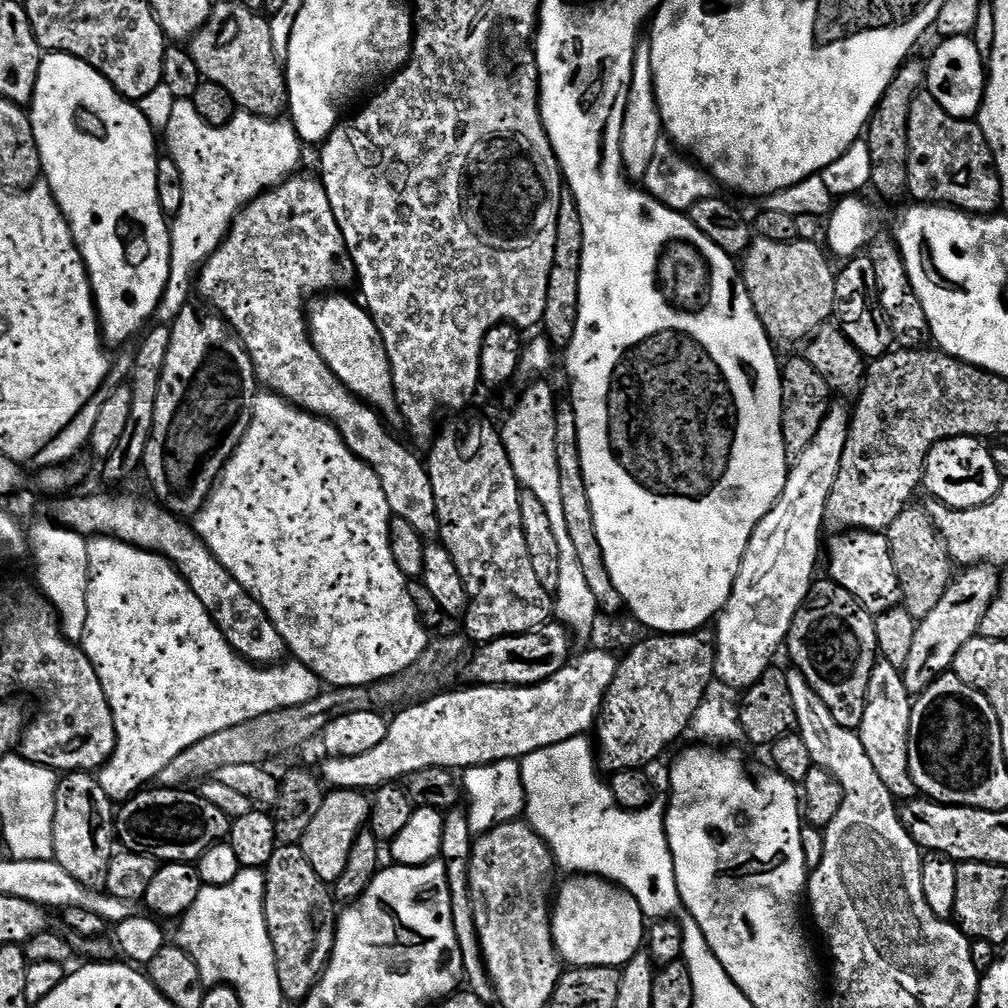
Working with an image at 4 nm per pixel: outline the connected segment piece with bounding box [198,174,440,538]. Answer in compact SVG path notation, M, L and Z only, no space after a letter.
M291 175L241 208L232 223L232 229L218 250L214 250L212 257L204 261L204 267L198 273L198 296L200 292L204 299L201 301L211 305L227 320L229 328L235 330L236 337L250 354L257 381L267 391L289 400L303 412L311 412L313 416L321 416L323 420L335 424L349 450L358 459L367 462L374 474L378 474L382 490L386 490L386 502L393 517L410 522L410 526L414 526L420 536L439 537L440 523L434 506L434 486L430 486L430 474L425 461L421 457L419 460L402 441L395 440L388 433L389 425L380 413L355 396L332 373L312 341L306 315L310 301L321 294L347 289L344 287L354 280L354 265L323 184L315 175L300 175Z

